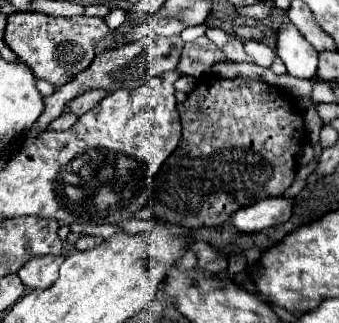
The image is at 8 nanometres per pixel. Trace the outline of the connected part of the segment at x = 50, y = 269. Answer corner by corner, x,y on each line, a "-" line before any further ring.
46,255
46,257
34,257
28,261
20,271
18,277
24,281
26,287
32,289
48,289
58,279
58,269
64,263
64,255

